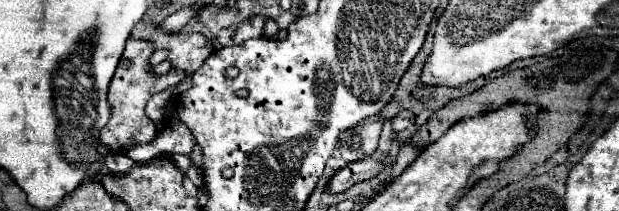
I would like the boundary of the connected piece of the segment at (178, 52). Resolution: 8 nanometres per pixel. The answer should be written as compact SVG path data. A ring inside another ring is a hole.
M146 17L132 29L132 37L154 41L156 49L168 49L172 67L194 73L214 51L210 39L194 33L166 33Z

